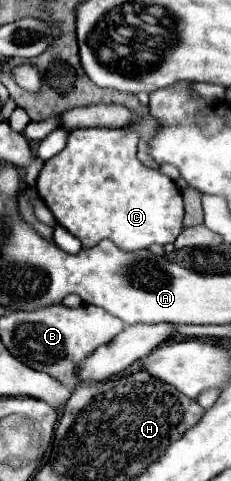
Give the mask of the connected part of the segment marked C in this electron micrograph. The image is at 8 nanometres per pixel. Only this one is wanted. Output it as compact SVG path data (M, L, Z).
M78 128L76 132L70 132L66 148L44 164L36 182L36 190L56 216L56 222L64 226L72 236L82 240L84 248L92 248L100 240L108 238L124 252L136 252L148 248L150 244L164 246L168 242L174 242L182 232L184 204L180 190L168 176L160 174L156 168L144 166L136 158L136 146L138 134L134 130Z

